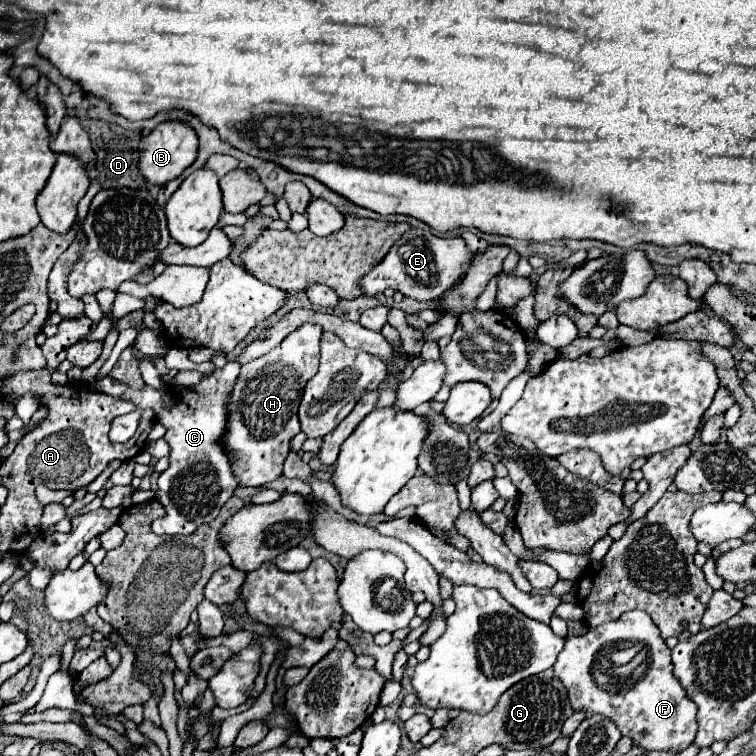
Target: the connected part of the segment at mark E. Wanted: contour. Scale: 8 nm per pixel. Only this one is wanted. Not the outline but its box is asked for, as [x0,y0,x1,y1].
[359,229,471,301]

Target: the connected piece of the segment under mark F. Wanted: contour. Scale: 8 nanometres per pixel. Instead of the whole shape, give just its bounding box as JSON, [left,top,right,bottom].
[555,611,697,751]

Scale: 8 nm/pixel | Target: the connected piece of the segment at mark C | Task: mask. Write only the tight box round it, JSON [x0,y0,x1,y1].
[95,361,239,535]

